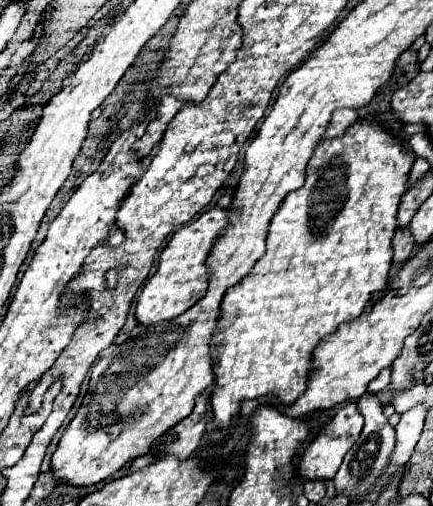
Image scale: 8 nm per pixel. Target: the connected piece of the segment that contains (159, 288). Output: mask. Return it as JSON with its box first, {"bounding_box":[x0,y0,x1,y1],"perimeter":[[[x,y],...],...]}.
{"bounding_box":[136,207,230,325],"perimeter":[[[214,207],[206,213],[202,213],[196,221],[182,225],[170,239],[170,243],[162,249],[158,269],[156,273],[146,281],[138,301],[136,301],[136,321],[140,325],[152,325],[160,323],[164,319],[174,319],[180,313],[188,311],[192,305],[196,305],[206,289],[208,289],[208,267],[206,267],[206,257],[214,245],[214,239],[218,233],[228,229],[230,219],[228,211]]]}

